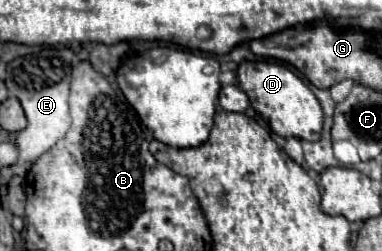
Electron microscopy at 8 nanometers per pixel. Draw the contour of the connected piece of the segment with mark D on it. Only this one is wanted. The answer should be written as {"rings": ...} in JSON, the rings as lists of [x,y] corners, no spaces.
{"rings":[[[276,61],[243,62],[237,70],[237,80],[239,80],[239,88],[249,96],[249,102],[251,102],[253,110],[269,124],[273,134],[277,134],[281,138],[293,136],[297,140],[309,140],[309,142],[317,142],[321,138],[321,130],[323,130],[321,104],[317,102],[315,94],[285,64]]]}

